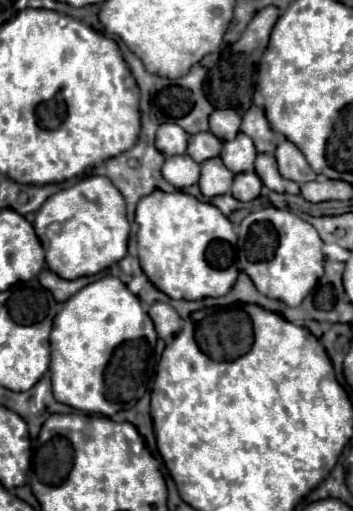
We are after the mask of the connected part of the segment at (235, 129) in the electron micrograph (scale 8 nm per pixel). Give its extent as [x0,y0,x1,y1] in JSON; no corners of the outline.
[209,109,241,141]

